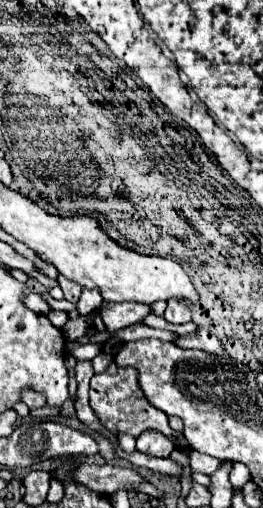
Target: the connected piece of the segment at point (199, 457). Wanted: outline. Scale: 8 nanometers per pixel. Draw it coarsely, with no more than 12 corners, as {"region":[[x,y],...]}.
{"region":[[188,453],[192,471],[214,473],[220,465],[214,457]]}

